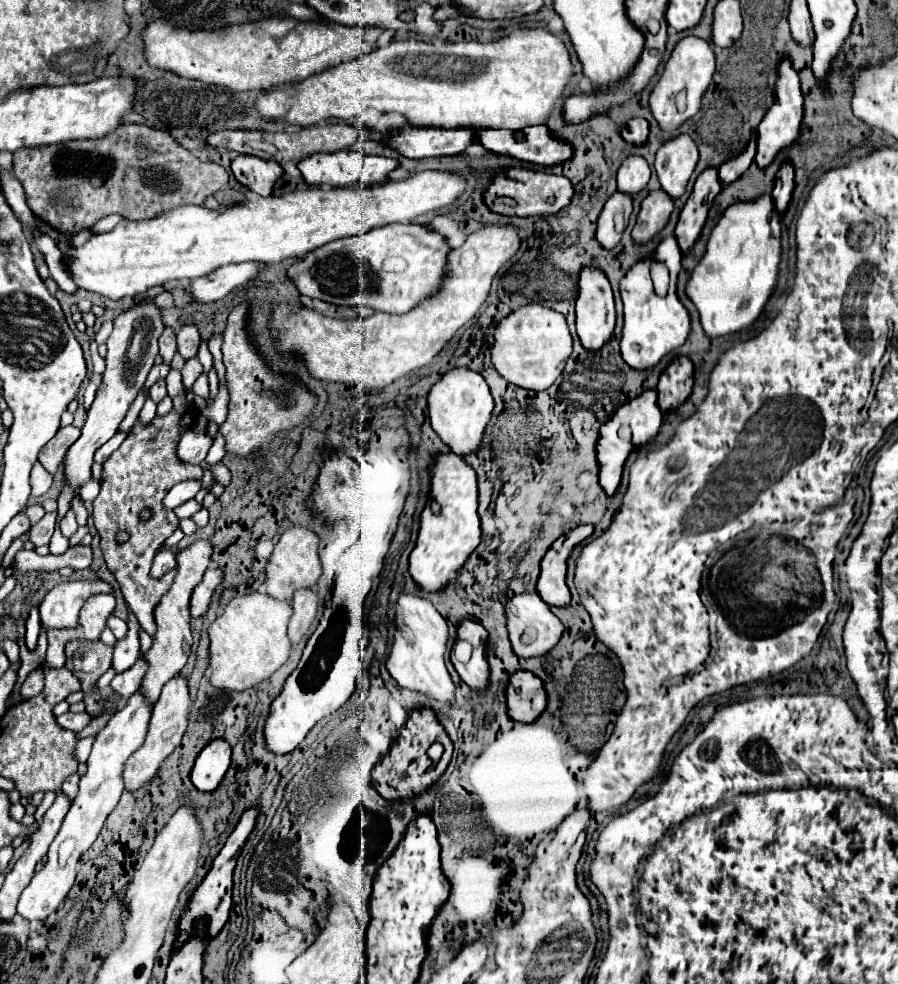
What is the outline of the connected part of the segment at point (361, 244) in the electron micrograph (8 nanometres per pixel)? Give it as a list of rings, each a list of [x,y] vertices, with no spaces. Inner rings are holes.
[[[393,223],[375,227],[371,231],[365,231],[355,237],[347,237],[341,241],[331,241],[329,245],[323,245],[321,249],[313,249],[307,253],[305,259],[295,261],[287,269],[287,277],[295,283],[297,291],[311,299],[321,299],[333,305],[365,305],[373,311],[389,311],[389,313],[407,313],[415,305],[419,305],[423,299],[431,297],[445,275],[447,265],[447,253],[449,245],[445,239],[423,225],[415,223]]]

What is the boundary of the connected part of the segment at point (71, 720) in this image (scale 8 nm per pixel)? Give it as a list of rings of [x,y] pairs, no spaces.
[[[65,713],[61,717],[57,717],[57,723],[67,729],[67,731],[81,731],[83,727],[87,727],[91,721],[91,717],[87,713]]]

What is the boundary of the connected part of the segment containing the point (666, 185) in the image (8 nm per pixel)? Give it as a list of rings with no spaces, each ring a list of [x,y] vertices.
[[[685,133],[665,141],[655,157],[655,171],[661,181],[661,187],[673,199],[683,195],[695,165],[697,165],[697,145]]]

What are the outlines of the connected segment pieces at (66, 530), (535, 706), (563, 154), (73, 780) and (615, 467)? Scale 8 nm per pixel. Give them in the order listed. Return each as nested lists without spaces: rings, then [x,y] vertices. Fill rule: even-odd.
[[[69,509],[67,515],[59,521],[59,529],[61,529],[61,533],[63,533],[65,537],[71,537],[71,535],[77,531],[77,521],[75,521],[73,509]]]
[[[517,671],[507,685],[507,715],[513,721],[533,723],[547,705],[543,681],[531,671]]]
[[[543,125],[525,127],[513,133],[505,129],[479,129],[477,143],[493,153],[539,165],[557,165],[573,155],[571,145],[553,139],[549,135],[549,129]]]
[[[75,773],[69,776],[62,785],[62,791],[66,793],[69,799],[71,799],[71,802],[73,802],[73,799],[75,799],[75,796],[77,794],[79,780],[80,777],[78,773]]]
[[[647,389],[645,393],[629,399],[625,405],[619,405],[613,409],[613,413],[607,417],[607,421],[599,427],[599,439],[595,445],[595,455],[597,455],[597,467],[599,467],[599,485],[603,485],[603,491],[613,497],[619,481],[621,481],[621,471],[627,455],[635,449],[635,445],[643,445],[649,439],[653,439],[659,433],[663,421],[663,413],[657,405],[657,393],[655,389]]]

